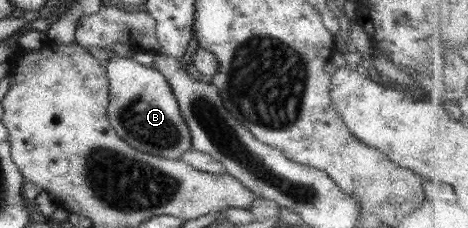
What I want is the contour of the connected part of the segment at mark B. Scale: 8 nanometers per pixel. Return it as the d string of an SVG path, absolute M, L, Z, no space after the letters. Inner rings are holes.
M115 55L102 66L108 79L107 119L117 137L141 153L179 160L179 156L191 148L191 137L163 75L131 58Z

